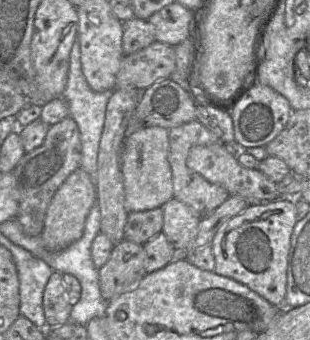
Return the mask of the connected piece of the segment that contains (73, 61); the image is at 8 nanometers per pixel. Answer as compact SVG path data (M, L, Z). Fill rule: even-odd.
M76 37L70 53L67 85L61 97L68 104L69 117L74 119L79 127L82 145L80 168L86 171L95 180L96 184L100 140L104 128L107 104L113 90L95 92L90 88L81 69L80 52L80 43Z

